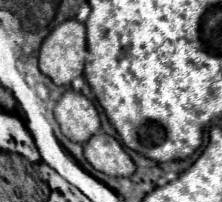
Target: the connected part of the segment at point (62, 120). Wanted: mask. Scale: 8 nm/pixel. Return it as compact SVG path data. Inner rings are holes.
M66 90L54 108L62 134L72 142L86 142L100 130L100 116L94 104L80 92Z

